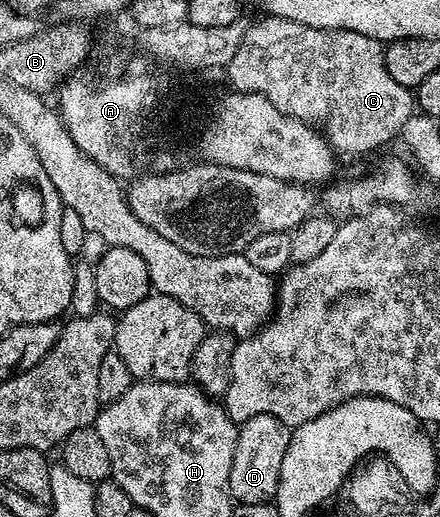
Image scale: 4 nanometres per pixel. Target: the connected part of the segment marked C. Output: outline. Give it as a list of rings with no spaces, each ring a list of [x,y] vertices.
[[[271,16],[261,19],[261,22],[245,29],[242,44],[238,44],[234,58],[226,68],[233,91],[266,96],[274,108],[315,127],[336,152],[368,154],[386,145],[391,138],[401,137],[406,120],[410,120],[414,113],[414,94],[409,87],[398,84],[390,72],[386,72],[385,43],[362,36],[362,32],[310,28],[294,20]]]

